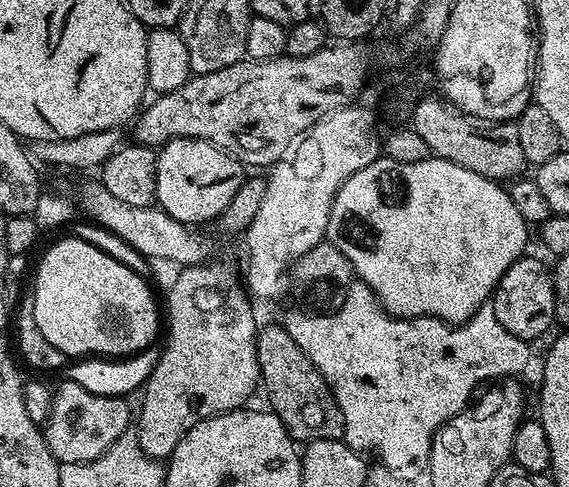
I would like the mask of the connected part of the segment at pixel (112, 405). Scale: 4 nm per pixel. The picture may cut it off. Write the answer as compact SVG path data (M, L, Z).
M65 380L62 383L61 387L53 390L49 419L43 423L45 443L58 463L79 464L95 460L103 456L115 440L130 433L131 414L129 418L129 406L124 397L95 395L75 382Z

